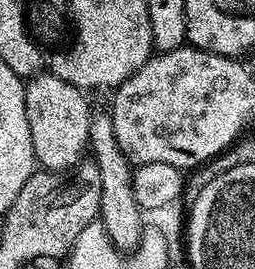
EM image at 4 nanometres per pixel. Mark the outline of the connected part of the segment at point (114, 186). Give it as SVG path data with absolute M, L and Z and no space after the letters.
M93 113L90 120L90 136L88 137L90 156L98 164L98 174L102 176L102 200L98 220L106 228L112 243L122 252L130 252L140 243L142 211L134 196L132 187L133 163L118 148L118 138L114 136L114 120L111 113Z

